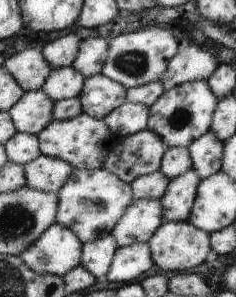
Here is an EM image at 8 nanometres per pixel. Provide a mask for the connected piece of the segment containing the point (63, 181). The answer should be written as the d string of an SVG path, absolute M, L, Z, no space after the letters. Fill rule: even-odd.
M41 156L26 166L28 185L33 189L60 194L71 180L75 167L56 157Z

